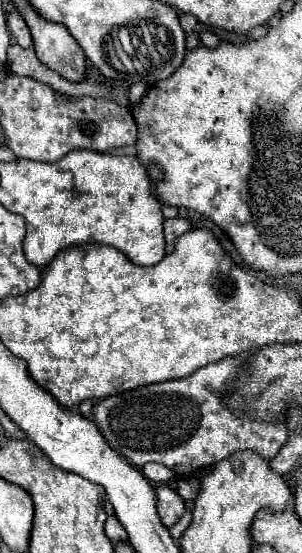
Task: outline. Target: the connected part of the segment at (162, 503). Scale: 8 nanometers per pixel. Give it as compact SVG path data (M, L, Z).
M167 485L155 487L155 495L157 495L157 513L163 521L163 525L165 527L175 525L181 519L181 515L185 513L183 497L177 491L169 489Z

